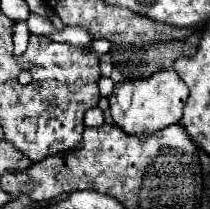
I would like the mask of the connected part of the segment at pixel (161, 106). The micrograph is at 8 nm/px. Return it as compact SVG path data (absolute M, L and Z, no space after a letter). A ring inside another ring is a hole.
M162 70L150 78L132 80L132 94L114 92L110 96L110 112L112 112L114 124L120 126L126 134L132 134L132 136L152 134L170 124L180 122L186 98L188 98L188 90L186 90L186 84L178 78L178 74L174 70Z

